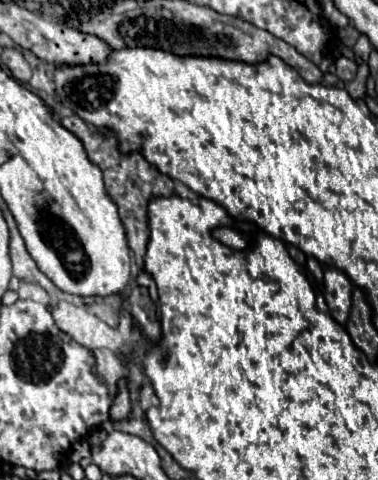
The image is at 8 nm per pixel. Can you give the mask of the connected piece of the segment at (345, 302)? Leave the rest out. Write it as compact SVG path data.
M328 268L324 276L324 298L336 322L344 324L348 320L348 312L352 306L352 282L350 278L338 270Z

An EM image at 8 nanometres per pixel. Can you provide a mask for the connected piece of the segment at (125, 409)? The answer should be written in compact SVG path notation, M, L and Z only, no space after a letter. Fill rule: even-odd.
M120 382L120 394L116 396L112 408L110 408L110 420L122 420L130 416L130 400L128 400L128 390L126 382Z

